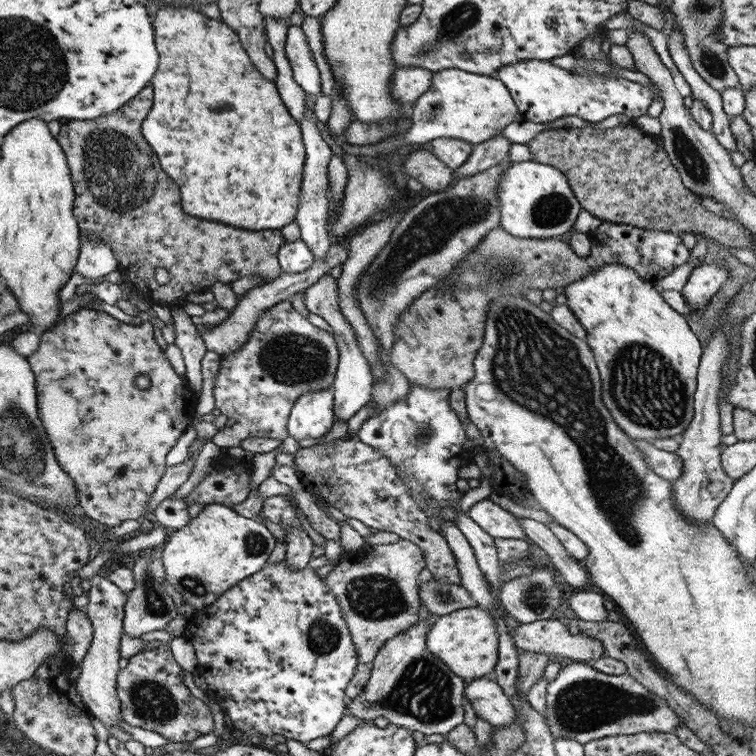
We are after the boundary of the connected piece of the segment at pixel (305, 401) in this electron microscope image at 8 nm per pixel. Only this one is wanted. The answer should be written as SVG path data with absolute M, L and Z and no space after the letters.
M327 387L323 390L309 391L300 394L291 407L289 416L286 420L286 431L295 441L303 438L317 438L325 434L334 422L333 412L333 393Z

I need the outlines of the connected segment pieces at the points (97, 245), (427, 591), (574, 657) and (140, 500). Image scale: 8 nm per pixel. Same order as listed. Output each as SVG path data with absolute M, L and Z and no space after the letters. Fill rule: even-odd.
M88 234L81 238L78 258L73 267L74 272L87 280L93 280L118 270L117 261L109 247L102 240L95 240Z
M434 578L425 583L418 581L417 598L420 606L427 607L437 617L459 609L478 607L471 595L459 584L439 582Z
M559 617L520 624L511 634L512 643L519 650L537 652L547 656L555 656L555 658L567 658L572 662L589 663L605 655L601 642L581 631L575 635L569 634L567 628L566 621L562 621Z
M80 308L67 315L64 320L57 322L52 329L45 329L40 336L40 344L37 350L27 358L30 369L34 374L36 390L36 407L43 430L53 448L55 461L61 467L61 471L73 481L77 491L77 503L83 514L91 520L106 525L108 528L120 525L125 520L136 520L141 516L150 515L147 510L149 498L155 494L157 484L163 472L166 470L167 451L175 444L175 441L183 434L183 431L191 426L198 396L188 385L186 380L178 375L163 356L163 351L153 339L153 323L145 321L137 326L119 322L116 318L92 308ZM144 374L149 379L149 386L140 389L134 381L136 376Z

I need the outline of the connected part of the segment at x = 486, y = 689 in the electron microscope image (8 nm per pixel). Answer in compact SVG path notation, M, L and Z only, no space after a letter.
M491 676L479 677L465 683L464 697L473 712L492 726L503 726L516 717L508 696Z

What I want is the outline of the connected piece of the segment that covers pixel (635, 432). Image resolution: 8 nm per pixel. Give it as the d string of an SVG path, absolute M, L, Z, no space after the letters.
M621 264L594 266L593 272L563 287L565 304L586 332L584 341L591 349L601 376L601 400L615 424L631 440L678 439L694 413L696 372L702 355L701 343L689 329L683 315L665 302L652 283Z

